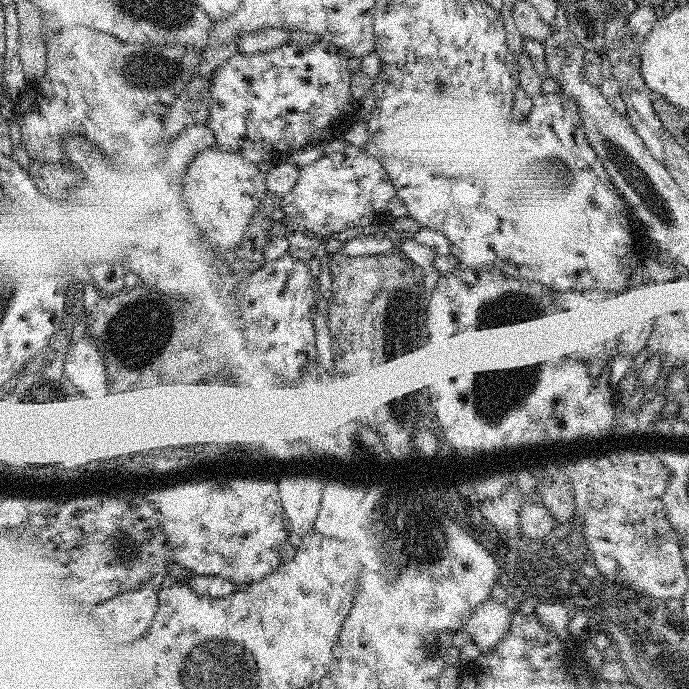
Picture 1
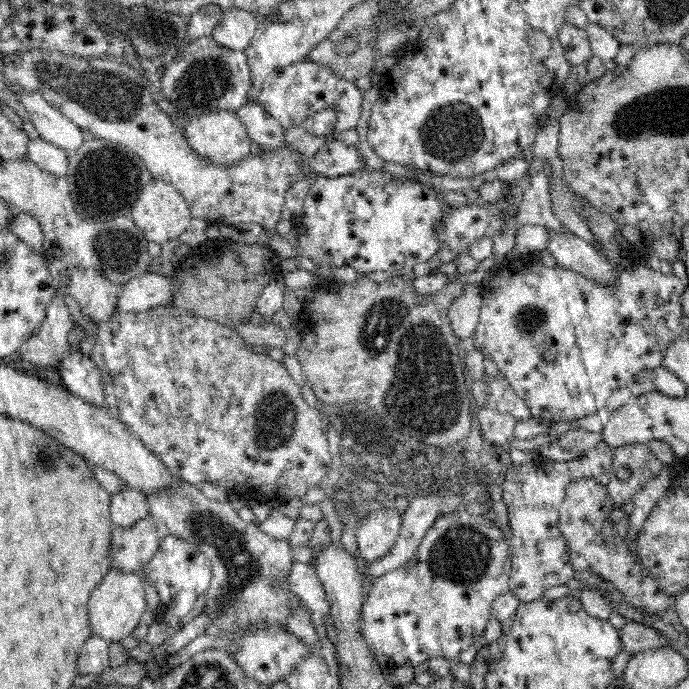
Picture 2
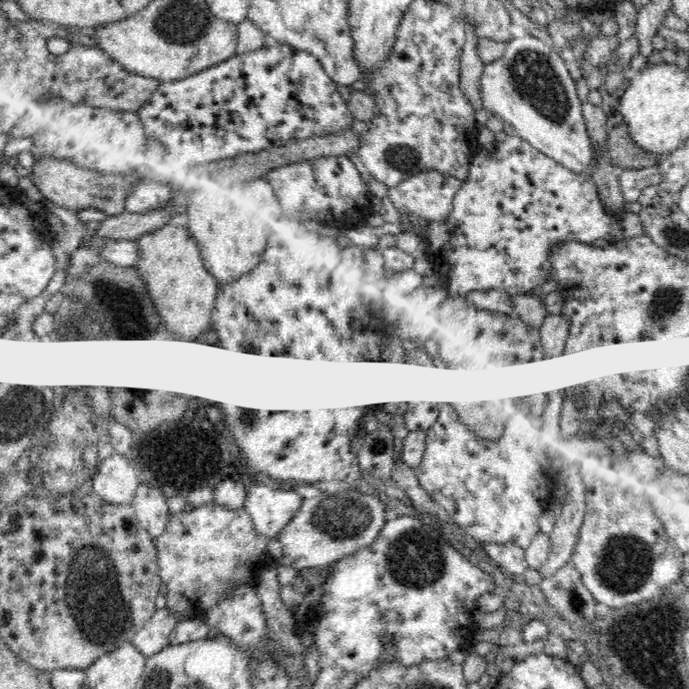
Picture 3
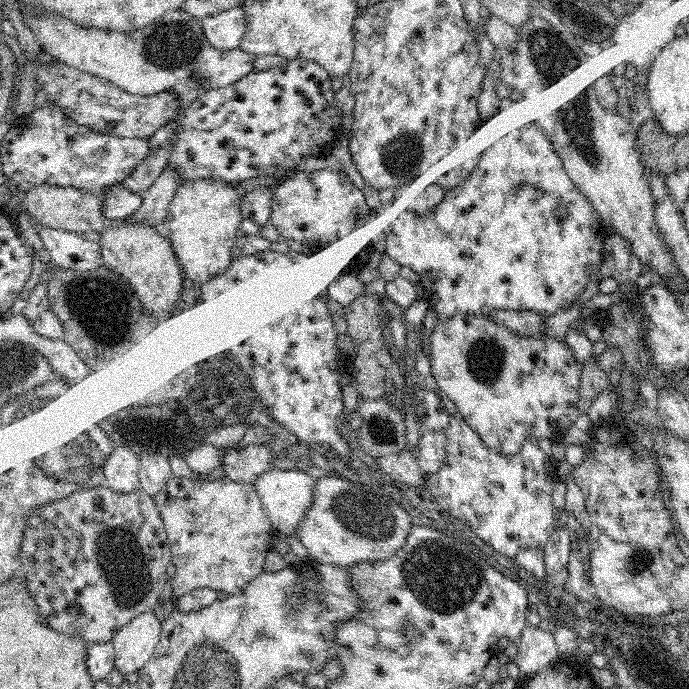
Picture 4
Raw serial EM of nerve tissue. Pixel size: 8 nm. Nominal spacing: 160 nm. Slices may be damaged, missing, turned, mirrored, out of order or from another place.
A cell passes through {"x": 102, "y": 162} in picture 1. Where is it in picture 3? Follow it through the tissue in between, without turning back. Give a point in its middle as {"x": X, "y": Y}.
{"x": 146, "y": 197}

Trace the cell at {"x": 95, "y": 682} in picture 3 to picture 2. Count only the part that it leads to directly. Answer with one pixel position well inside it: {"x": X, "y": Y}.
{"x": 119, "y": 604}

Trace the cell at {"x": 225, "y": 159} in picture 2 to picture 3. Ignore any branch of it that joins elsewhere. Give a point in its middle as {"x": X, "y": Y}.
{"x": 220, "y": 211}

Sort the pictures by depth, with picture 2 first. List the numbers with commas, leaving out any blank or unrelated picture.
2, 1, 4, 3

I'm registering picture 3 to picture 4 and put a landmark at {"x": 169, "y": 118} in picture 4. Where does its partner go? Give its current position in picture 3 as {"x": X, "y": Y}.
{"x": 174, "y": 94}

